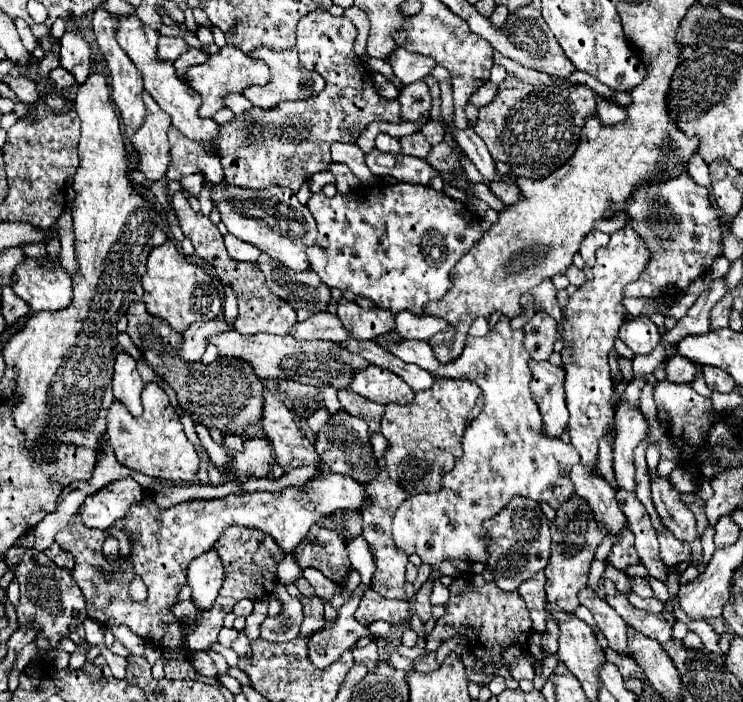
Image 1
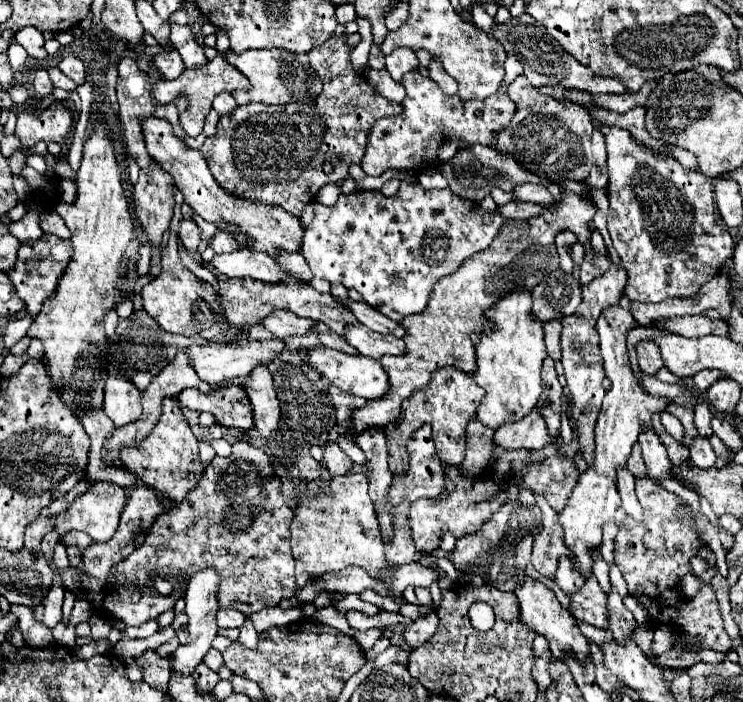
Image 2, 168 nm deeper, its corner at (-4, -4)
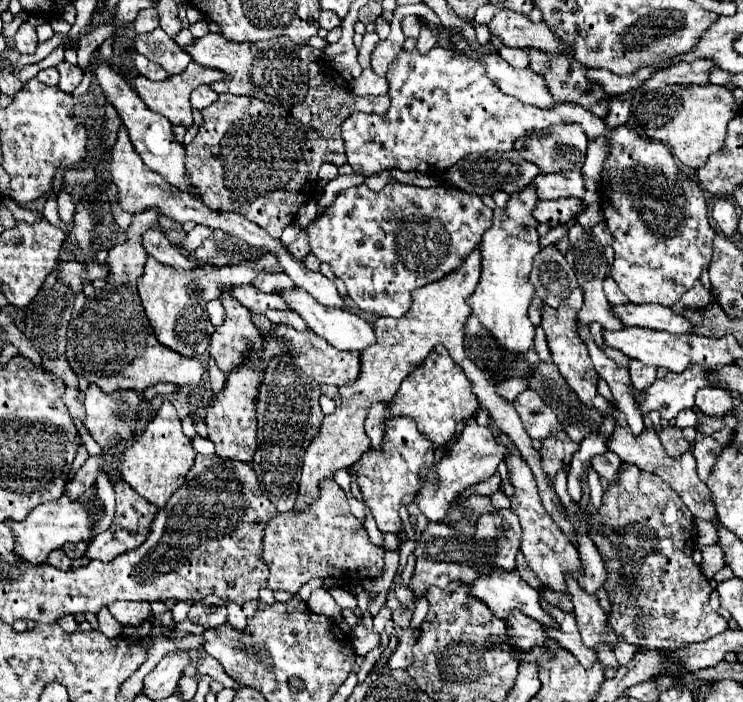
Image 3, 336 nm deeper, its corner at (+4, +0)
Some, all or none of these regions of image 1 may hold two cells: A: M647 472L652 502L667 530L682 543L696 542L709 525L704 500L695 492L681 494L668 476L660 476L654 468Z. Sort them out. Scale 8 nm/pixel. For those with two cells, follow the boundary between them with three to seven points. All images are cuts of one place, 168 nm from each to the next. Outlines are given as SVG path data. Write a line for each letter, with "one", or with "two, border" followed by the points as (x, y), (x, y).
A: two, border (681, 494), (682, 500), (695, 518), (696, 531), (699, 536)

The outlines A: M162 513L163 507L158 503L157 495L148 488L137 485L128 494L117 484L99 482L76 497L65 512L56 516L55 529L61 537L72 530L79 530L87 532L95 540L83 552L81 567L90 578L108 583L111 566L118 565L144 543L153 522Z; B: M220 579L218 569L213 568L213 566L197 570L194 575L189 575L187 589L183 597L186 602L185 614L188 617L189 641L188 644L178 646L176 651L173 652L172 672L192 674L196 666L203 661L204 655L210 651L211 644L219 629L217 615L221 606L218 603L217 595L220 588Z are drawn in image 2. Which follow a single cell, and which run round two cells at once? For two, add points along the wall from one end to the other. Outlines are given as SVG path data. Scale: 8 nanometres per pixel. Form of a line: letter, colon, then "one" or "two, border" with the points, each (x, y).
A: two, border (128, 494), (114, 533), (106, 541), (95, 541)
B: one

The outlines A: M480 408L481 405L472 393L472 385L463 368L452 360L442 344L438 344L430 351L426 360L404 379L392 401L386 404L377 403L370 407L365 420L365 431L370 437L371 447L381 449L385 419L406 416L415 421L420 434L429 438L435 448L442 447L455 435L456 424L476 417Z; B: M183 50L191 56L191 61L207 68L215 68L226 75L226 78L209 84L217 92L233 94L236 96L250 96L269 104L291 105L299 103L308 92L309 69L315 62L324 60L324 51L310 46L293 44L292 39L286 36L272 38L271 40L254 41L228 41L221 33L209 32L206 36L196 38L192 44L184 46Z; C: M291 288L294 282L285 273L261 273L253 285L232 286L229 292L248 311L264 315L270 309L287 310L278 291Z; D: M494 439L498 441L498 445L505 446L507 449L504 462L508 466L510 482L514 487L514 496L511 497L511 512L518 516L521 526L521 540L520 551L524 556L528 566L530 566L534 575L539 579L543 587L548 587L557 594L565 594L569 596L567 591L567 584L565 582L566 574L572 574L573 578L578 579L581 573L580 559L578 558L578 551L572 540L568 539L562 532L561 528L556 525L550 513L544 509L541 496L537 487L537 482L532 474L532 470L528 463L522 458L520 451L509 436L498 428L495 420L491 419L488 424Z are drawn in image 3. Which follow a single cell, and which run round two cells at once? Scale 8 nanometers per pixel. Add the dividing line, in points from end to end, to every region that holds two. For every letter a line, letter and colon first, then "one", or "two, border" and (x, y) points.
A: one
B: one
C: two, border (253, 285), (267, 293), (277, 293)
D: one

